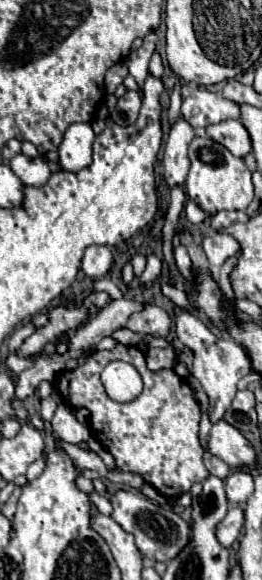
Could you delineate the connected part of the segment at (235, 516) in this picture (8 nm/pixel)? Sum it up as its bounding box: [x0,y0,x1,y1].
[217,506,245,546]

